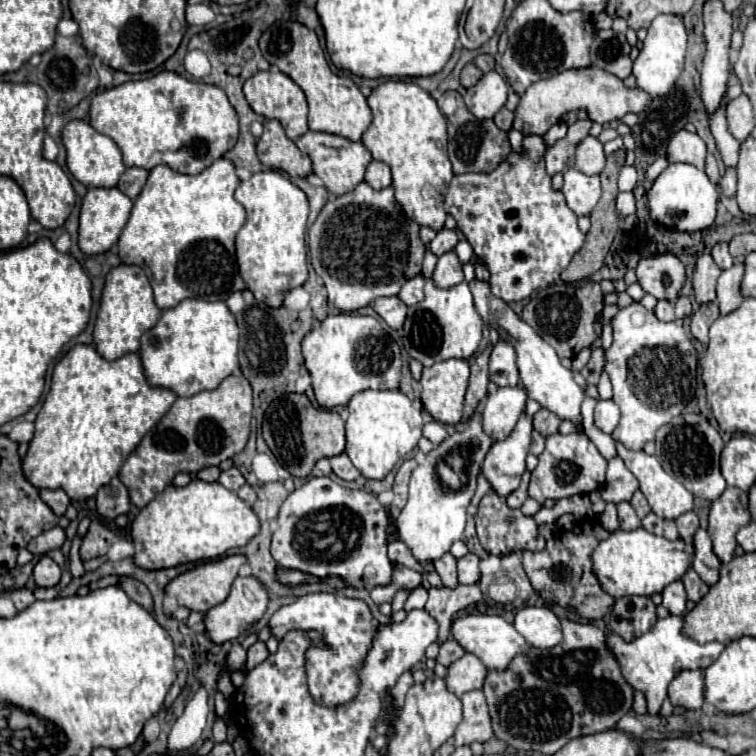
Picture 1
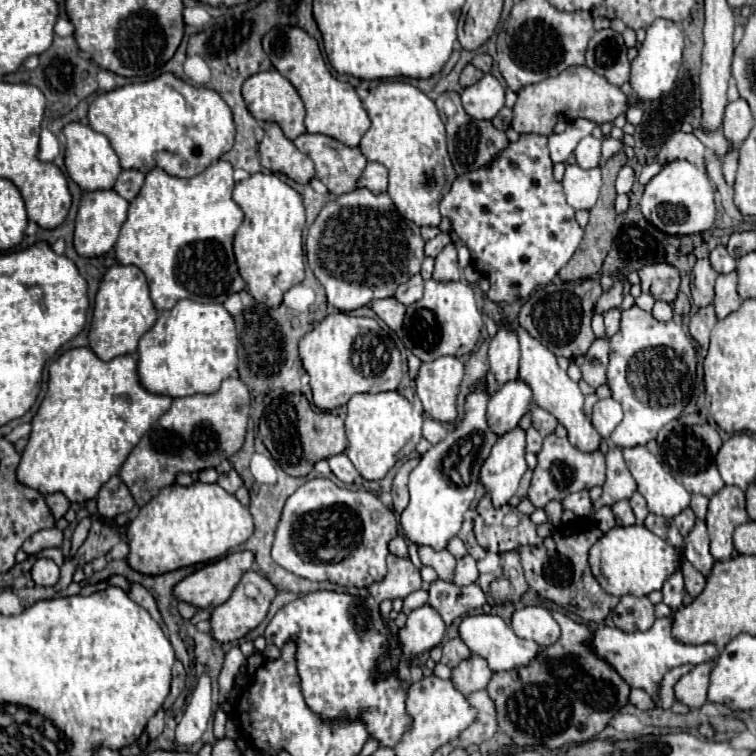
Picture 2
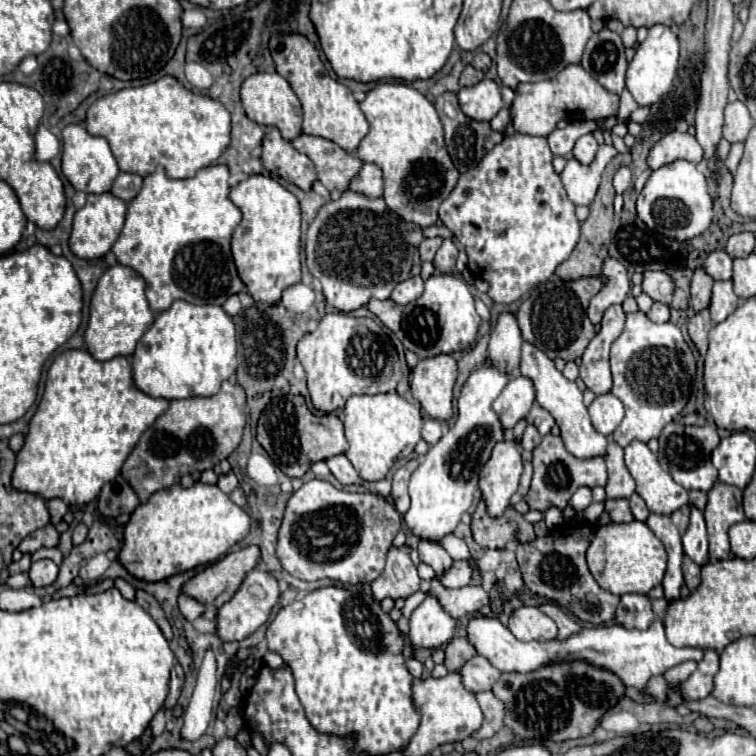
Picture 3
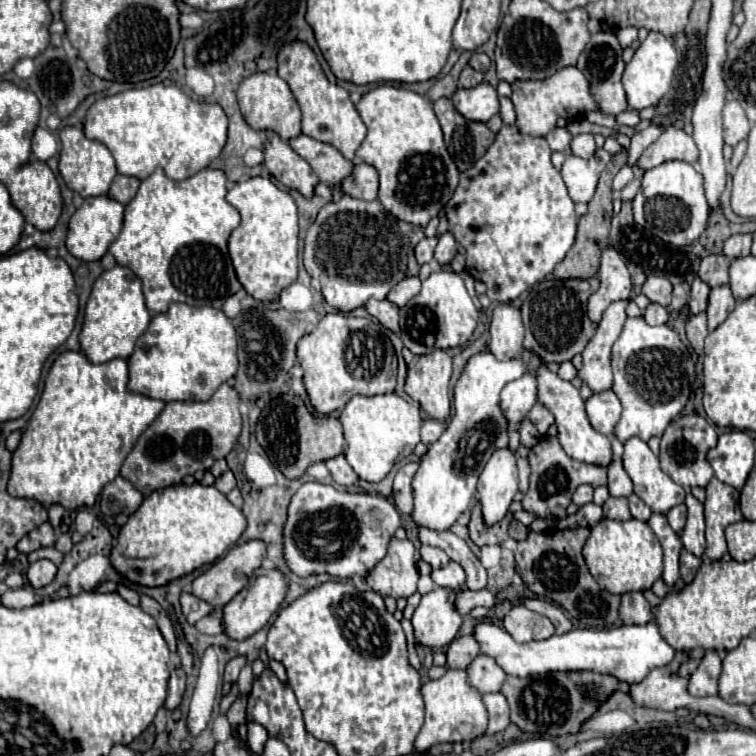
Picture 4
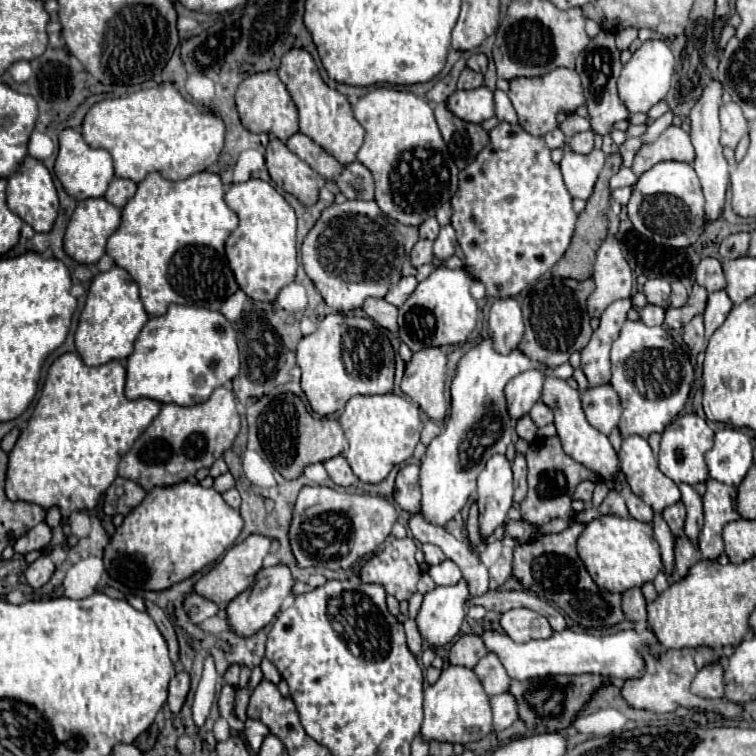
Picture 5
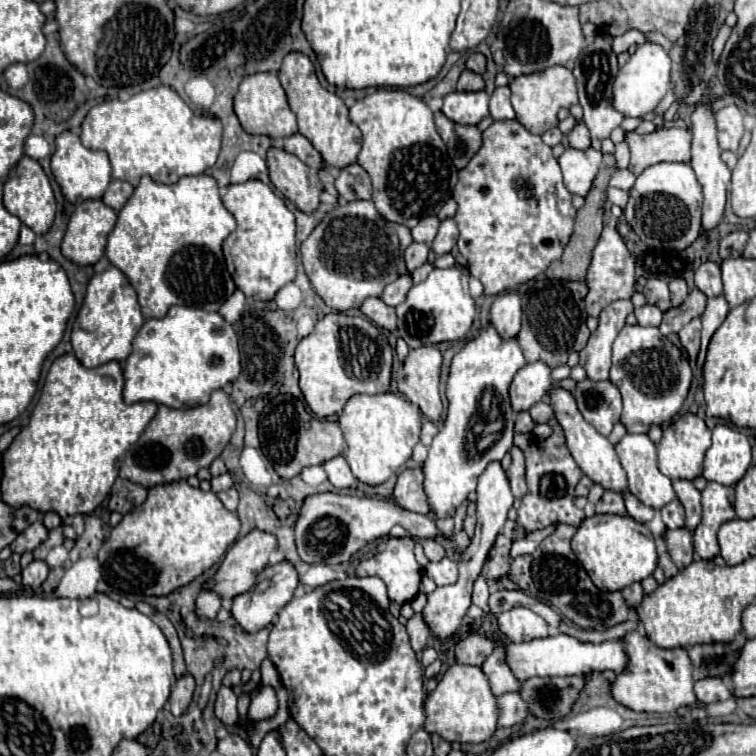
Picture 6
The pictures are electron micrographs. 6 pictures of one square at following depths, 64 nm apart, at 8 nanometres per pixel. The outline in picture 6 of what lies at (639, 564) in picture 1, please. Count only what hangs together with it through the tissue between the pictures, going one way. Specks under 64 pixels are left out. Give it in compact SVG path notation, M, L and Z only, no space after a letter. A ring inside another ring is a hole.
M594 514L592 518L584 518L576 536L572 538L572 550L590 574L592 582L600 590L622 590L634 582L642 582L652 576L658 566L656 544L646 528L646 524L636 522L630 516L616 514Z

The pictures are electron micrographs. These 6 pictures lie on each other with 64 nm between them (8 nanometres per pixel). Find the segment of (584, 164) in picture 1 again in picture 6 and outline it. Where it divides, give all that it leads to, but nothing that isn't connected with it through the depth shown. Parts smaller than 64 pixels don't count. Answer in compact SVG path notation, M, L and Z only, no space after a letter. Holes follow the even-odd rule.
M582 122L568 134L568 144L572 148L576 148L576 150L590 148L590 132L586 130L586 126Z

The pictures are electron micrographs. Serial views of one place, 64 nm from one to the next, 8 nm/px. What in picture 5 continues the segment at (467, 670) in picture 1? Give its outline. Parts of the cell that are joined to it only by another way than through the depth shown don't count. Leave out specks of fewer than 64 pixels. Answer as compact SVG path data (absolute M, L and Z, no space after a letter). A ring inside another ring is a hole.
M486 654L484 658L480 658L480 662L474 666L474 674L488 696L502 694L508 690L510 676L506 674L504 666L498 662L496 654Z

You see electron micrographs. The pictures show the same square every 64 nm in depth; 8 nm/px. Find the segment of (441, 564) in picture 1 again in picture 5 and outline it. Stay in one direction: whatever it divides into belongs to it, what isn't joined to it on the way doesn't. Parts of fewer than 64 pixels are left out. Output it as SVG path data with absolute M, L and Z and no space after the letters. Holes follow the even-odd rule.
M424 544L424 546L422 546L422 552L424 552L424 560L426 560L430 566L440 564L440 562L446 558L444 552L438 550L438 546L434 546L434 544Z

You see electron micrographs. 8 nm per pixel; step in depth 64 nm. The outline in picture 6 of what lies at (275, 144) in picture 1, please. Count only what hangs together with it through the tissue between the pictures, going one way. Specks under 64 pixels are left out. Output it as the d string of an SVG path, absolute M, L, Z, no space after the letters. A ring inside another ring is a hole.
M270 148L266 158L270 180L272 184L288 198L292 200L300 210L314 212L320 204L322 194L322 182L314 170L310 170L300 158L294 154L282 150L282 148Z

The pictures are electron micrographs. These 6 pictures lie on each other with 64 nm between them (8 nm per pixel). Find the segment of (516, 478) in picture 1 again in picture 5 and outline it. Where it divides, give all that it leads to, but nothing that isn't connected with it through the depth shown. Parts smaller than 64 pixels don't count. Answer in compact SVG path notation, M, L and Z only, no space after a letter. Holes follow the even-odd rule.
M494 454L482 474L478 476L478 508L480 508L480 532L482 536L492 534L512 506L514 478L512 464L504 454Z

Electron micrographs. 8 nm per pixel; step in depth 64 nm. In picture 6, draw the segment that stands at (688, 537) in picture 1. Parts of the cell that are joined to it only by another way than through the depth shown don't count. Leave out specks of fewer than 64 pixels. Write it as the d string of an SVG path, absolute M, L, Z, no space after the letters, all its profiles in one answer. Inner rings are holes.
M674 500L670 504L666 504L662 510L662 520L670 530L682 528L684 526L684 506L680 500Z

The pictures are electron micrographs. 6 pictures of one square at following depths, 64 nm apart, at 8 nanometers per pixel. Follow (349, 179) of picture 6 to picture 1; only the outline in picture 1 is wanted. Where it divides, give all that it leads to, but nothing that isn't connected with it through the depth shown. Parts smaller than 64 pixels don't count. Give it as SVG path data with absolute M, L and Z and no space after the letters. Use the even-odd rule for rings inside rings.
M372 160L366 168L366 182L370 182L370 186L374 190L382 190L388 188L392 184L392 174L390 174L390 166L378 160Z

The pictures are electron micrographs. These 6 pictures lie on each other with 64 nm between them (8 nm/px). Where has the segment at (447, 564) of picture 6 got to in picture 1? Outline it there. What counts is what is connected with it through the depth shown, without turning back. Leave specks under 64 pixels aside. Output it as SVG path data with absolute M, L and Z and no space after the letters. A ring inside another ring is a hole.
M468 552L464 558L458 560L458 582L460 584L478 584L480 580L480 558L472 552Z

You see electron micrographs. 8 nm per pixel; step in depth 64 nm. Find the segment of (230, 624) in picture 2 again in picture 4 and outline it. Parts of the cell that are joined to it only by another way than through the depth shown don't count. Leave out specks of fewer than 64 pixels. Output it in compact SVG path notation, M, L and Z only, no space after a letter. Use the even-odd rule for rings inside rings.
M264 568L254 570L248 586L242 588L222 610L224 612L224 616L222 616L224 634L230 636L232 640L246 640L252 634L256 634L262 626L268 624L272 614L282 604L284 594L286 594L286 586L288 586L286 578L282 578L282 574L278 574L278 570L264 570Z

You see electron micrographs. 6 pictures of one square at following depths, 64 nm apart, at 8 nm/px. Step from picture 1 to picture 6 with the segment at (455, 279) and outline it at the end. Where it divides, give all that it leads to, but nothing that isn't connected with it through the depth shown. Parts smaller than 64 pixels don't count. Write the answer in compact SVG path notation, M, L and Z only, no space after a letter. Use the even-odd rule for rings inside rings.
M452 218L440 222L440 228L438 228L438 236L434 238L432 242L432 250L436 252L436 256L442 256L442 254L448 254L454 244L458 240L458 228L456 228L456 222Z

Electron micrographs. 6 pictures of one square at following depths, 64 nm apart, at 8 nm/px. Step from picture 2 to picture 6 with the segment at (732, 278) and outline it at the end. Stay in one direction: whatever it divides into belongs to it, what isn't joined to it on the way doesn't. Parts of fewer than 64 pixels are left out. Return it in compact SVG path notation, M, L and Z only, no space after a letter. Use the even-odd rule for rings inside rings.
M722 294L716 296L716 298L708 298L706 310L702 314L702 348L700 348L700 356L698 356L700 362L698 364L702 364L706 346L708 346L710 338L712 338L712 334L718 330L718 326L728 316L728 310L730 310L730 306L728 306L728 302L726 302L726 298Z

